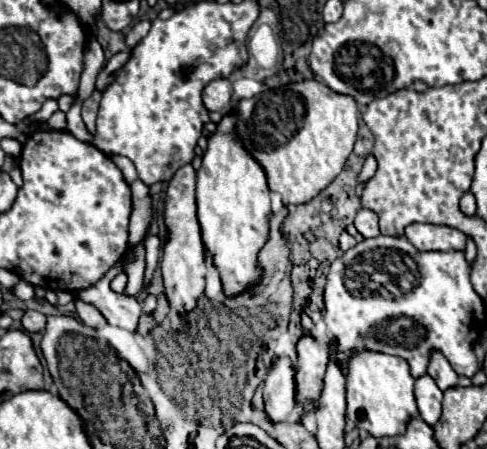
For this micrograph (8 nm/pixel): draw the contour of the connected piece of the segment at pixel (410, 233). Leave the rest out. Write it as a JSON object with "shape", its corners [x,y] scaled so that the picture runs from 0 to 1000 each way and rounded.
{"shape":[[[846,497],[834,506],[834,532],[858,559],[953,559],[957,523],[928,506]]]}

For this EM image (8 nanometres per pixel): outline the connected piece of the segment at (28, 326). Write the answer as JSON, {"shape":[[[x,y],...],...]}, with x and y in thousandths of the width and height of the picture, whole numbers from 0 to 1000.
{"shape":[[[53,693],[45,706],[45,724],[53,737],[90,737],[94,728],[94,702],[82,693]]]}

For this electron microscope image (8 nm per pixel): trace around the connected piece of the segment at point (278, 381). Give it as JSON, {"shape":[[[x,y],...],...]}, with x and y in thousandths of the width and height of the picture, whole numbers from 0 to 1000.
{"shape":[[[595,795],[559,808],[542,853],[542,906],[559,938],[587,938],[608,902],[608,817]]]}

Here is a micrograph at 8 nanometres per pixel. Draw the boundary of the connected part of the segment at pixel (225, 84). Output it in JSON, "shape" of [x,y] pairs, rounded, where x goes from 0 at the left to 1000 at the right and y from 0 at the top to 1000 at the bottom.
{"shape":[[[439,176],[415,203],[415,225],[427,247],[460,247],[476,229],[476,185],[468,176]]]}

